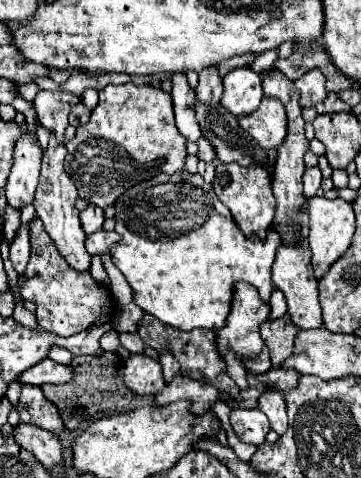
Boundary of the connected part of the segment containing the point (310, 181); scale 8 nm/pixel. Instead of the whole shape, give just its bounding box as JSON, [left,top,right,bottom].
[303,167,323,197]

